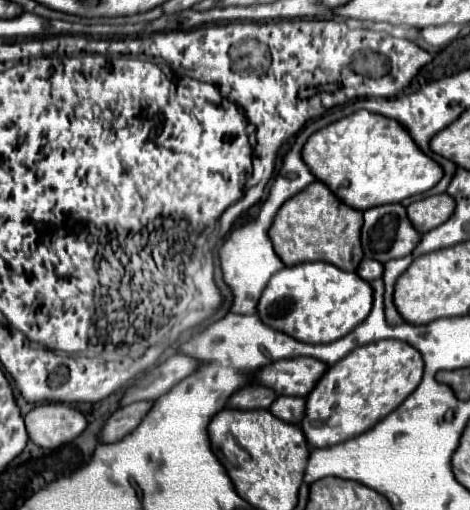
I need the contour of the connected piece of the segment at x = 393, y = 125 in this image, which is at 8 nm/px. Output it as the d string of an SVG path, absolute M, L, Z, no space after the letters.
M366 109L314 131L302 147L302 161L342 203L360 211L386 203L400 203L406 197L424 193L444 175L436 161L418 151L400 123Z

